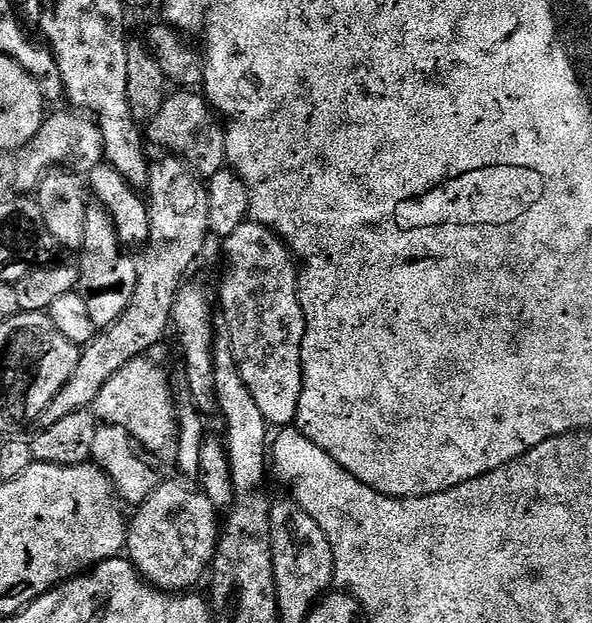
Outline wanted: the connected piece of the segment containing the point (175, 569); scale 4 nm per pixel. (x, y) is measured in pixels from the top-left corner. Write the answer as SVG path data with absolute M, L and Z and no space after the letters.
M167 480L133 511L126 532L125 553L134 569L145 581L163 594L184 594L195 589L198 581L207 577L214 560L214 549L218 547L220 537L220 514L215 510L212 500L197 485L189 486L189 481Z

